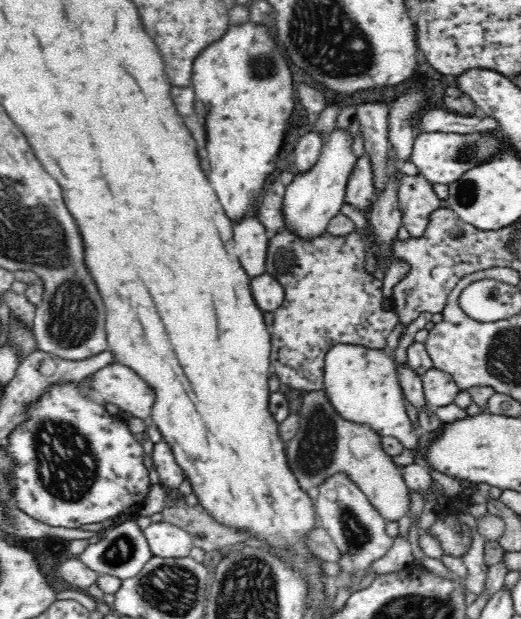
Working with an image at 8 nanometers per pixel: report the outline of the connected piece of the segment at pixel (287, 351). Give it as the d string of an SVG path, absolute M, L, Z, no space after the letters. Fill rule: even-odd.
M287 227L268 241L266 273L274 277L285 289L285 303L275 311L275 323L271 329L273 349L270 351L271 373L275 373L280 383L292 387L293 391L318 390L325 383L326 353L337 344L348 343L379 348L395 355L387 347L387 337L399 323L393 309L383 308L383 280L375 278L365 268L365 246L358 233L333 236L325 230L313 239L301 238L295 230Z

